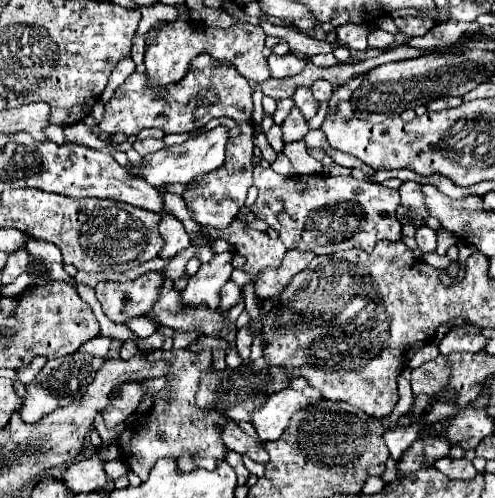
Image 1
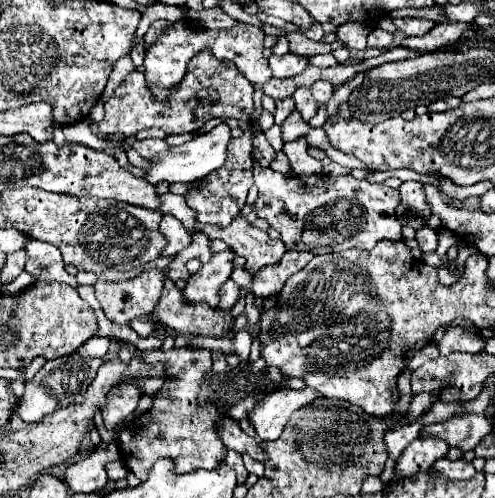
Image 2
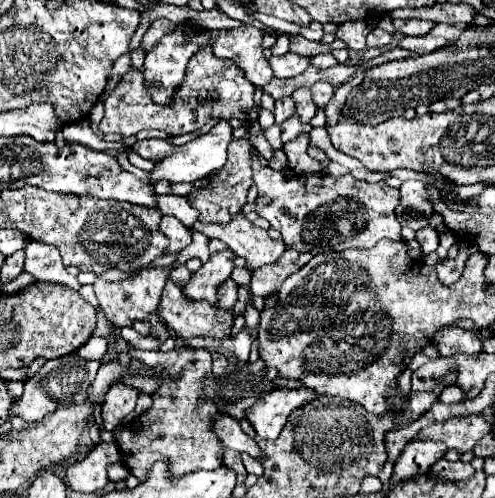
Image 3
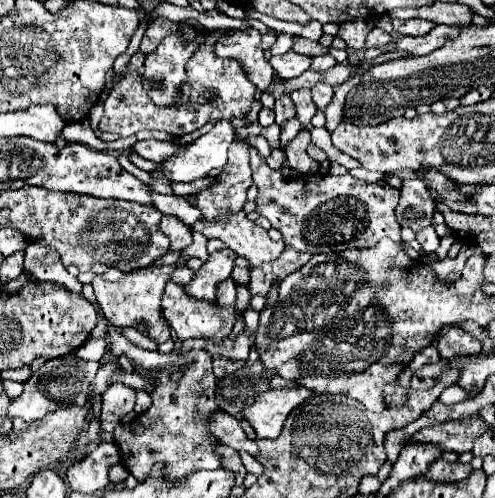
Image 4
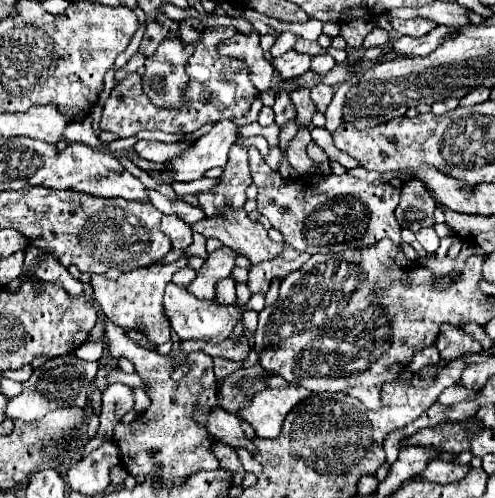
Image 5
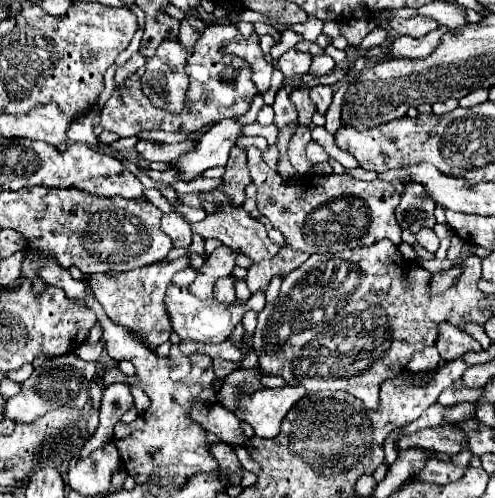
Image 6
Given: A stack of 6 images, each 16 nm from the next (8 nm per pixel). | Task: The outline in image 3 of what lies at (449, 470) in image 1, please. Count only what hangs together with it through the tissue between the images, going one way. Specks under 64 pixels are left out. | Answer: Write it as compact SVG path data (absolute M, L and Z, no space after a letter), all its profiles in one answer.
M444 458L436 460L430 470L426 472L428 478L434 478L434 480L448 480L448 482L454 482L454 480L466 480L474 474L474 468L472 464L464 464L460 460L456 462L448 462Z

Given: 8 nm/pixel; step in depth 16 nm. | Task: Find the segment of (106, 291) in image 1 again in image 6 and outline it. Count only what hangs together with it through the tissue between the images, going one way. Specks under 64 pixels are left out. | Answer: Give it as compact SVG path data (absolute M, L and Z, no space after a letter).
M178 258L172 262L156 262L156 264L142 266L142 268L130 270L130 272L122 272L118 276L92 274L88 284L90 284L96 300L104 306L104 310L112 322L132 328L146 346L156 348L162 342L168 342L170 332L172 332L172 320L170 320L166 304L164 304L166 288L172 284L172 276L178 270L184 270L188 266L190 266L190 262L186 258Z

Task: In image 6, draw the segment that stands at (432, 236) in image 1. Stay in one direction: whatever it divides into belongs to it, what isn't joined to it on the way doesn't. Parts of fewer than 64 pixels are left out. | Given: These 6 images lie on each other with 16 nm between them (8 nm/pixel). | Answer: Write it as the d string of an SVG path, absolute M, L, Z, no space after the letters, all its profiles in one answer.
M422 228L422 230L416 234L416 240L418 240L418 244L420 244L424 250L428 250L428 252L432 252L432 254L438 250L438 244L440 244L440 240L438 240L438 236L434 234L432 228Z

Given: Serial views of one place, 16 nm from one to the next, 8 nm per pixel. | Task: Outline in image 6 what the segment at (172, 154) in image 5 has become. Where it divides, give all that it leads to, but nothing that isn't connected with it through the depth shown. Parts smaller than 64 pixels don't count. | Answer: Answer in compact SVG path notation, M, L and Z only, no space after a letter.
M140 140L138 142L138 152L142 158L146 160L154 160L154 162L172 162L178 160L180 156L188 154L190 150L196 148L194 140L186 140L182 144L158 144L158 142L146 142Z

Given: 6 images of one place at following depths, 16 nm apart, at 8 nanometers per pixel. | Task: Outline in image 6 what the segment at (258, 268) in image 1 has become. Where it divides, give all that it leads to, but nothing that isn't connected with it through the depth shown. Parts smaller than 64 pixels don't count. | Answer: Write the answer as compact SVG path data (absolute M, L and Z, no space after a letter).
M228 198L224 200L224 204L218 204L214 208L214 212L210 212L202 222L196 222L192 224L192 232L194 234L200 234L204 240L208 238L216 238L220 240L222 244L230 246L230 248L240 248L242 254L250 256L254 262L260 262L260 260L266 260L266 258L272 258L280 246L272 244L266 236L266 228L264 224L258 220L258 218L252 218L250 212L244 212L242 206L236 206L234 202L230 202Z

